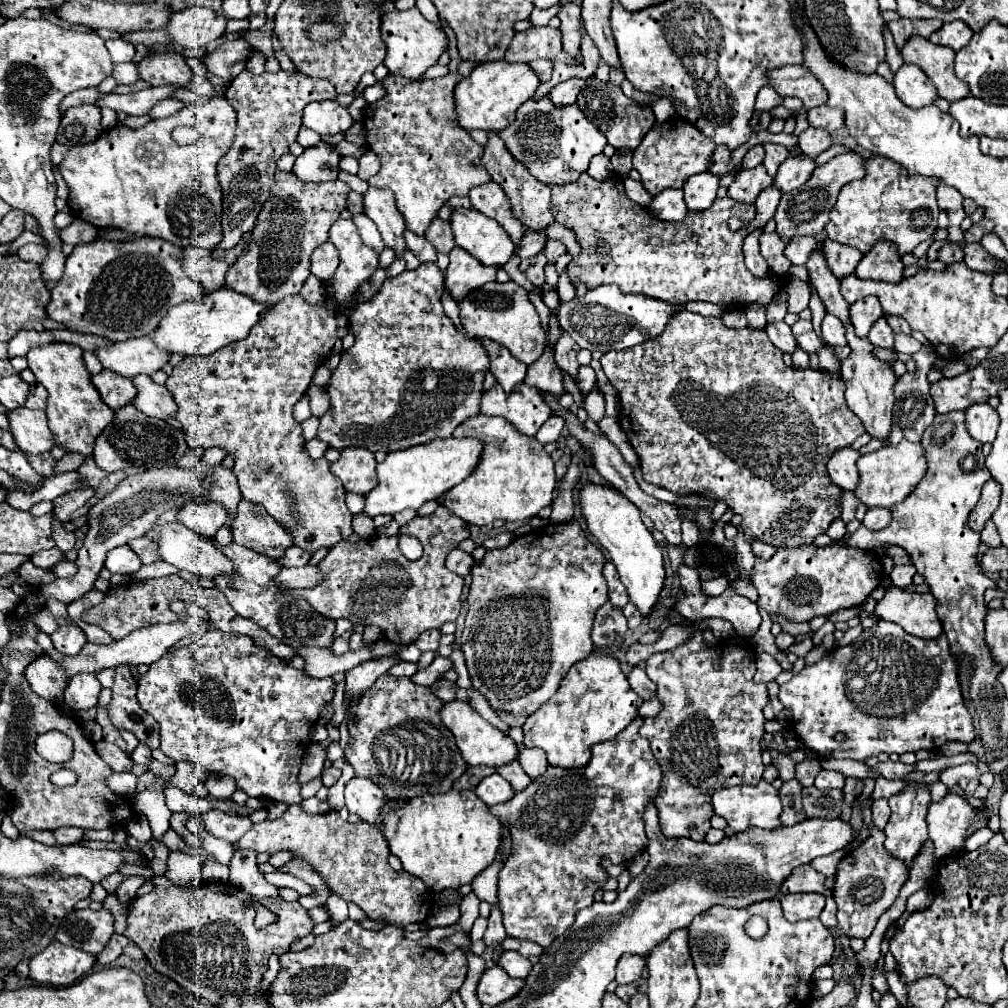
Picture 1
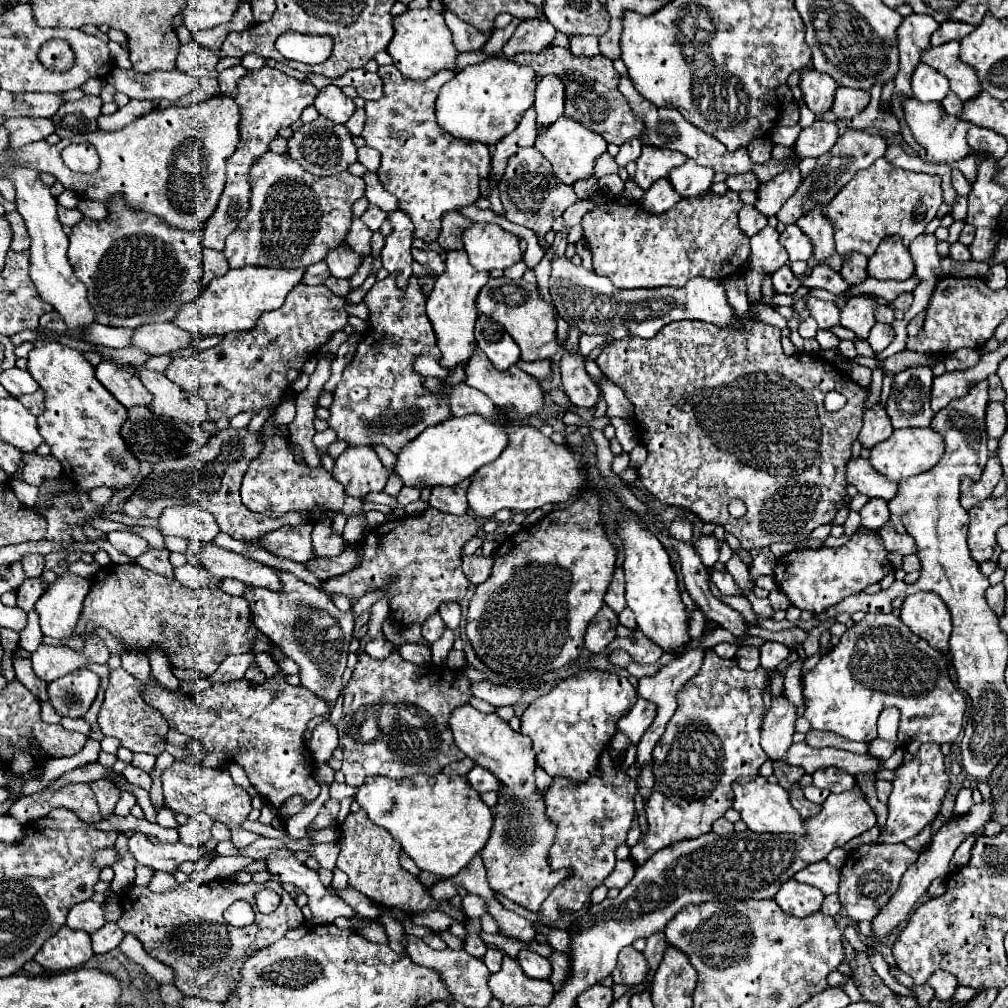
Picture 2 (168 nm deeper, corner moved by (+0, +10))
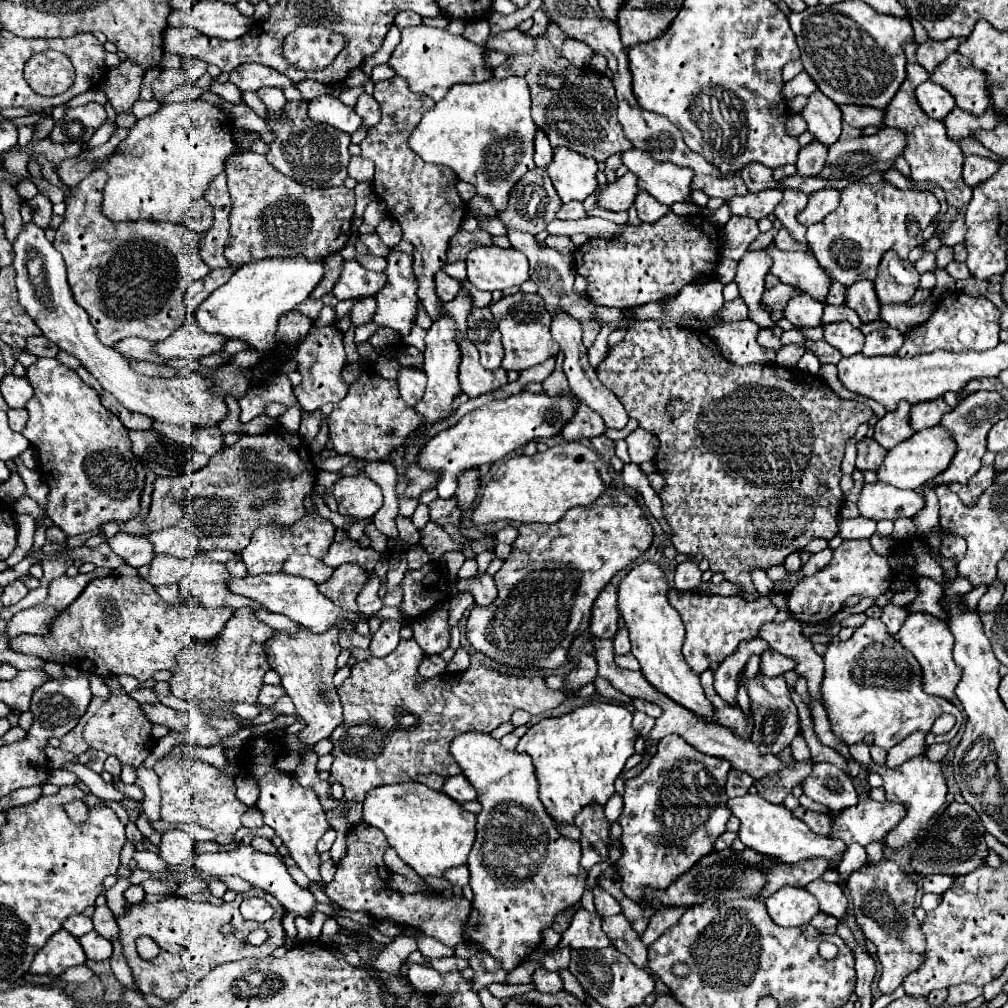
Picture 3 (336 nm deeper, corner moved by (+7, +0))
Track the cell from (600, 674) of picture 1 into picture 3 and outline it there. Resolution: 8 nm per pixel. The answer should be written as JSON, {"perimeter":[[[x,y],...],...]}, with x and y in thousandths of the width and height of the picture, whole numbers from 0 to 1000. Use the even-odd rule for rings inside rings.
{"perimeter":[[[582,697],[578,701],[568,703],[557,711],[537,713],[515,733],[513,745],[525,747],[531,759],[533,775],[535,775],[535,793],[541,799],[543,807],[557,816],[568,816],[570,809],[584,797],[600,799],[602,793],[610,787],[610,773],[618,765],[620,755],[628,749],[628,739],[632,733],[632,725],[626,719],[628,707],[612,697]]]}

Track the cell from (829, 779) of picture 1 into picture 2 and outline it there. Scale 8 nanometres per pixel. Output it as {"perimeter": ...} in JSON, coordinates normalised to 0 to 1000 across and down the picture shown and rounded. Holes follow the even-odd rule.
{"perimeter":[[[817,761],[817,763],[812,763],[806,767],[806,779],[812,781],[812,783],[821,783],[825,787],[837,787],[837,785],[843,785],[849,777],[849,773],[831,763],[831,761]]]}

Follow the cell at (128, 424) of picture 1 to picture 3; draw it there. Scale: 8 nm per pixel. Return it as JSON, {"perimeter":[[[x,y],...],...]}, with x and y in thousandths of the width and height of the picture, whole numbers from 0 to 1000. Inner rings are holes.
{"perimeter":[[[128,428],[132,439],[130,447],[140,457],[140,461],[154,471],[180,471],[199,465],[207,453],[191,443],[178,441],[158,432],[156,428]]]}

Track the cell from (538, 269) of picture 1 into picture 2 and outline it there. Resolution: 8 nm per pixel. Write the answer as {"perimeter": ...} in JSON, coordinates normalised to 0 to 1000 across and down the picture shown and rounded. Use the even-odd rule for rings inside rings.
{"perimeter":[[[522,146],[504,158],[502,172],[496,180],[496,199],[500,203],[502,215],[508,221],[520,223],[528,227],[534,235],[540,235],[542,229],[548,225],[550,213],[558,213],[558,209],[571,201],[571,191],[565,184],[560,184],[550,176],[546,160],[542,160],[542,156],[534,148]]]}

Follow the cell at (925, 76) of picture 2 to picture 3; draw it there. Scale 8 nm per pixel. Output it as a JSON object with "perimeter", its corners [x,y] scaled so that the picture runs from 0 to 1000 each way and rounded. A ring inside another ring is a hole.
{"perimeter":[[[918,80],[908,88],[908,96],[912,106],[924,116],[924,118],[932,118],[936,120],[939,116],[939,112],[947,106],[947,98],[943,96],[943,92],[939,92],[934,84],[926,82],[926,80]]]}

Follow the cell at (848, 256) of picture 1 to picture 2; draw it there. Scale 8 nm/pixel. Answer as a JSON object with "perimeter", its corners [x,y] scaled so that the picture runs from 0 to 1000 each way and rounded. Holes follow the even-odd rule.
{"perimeter":[[[845,251],[843,255],[837,255],[837,263],[833,273],[837,275],[837,279],[847,285],[851,281],[855,281],[857,277],[861,277],[861,257],[855,255],[853,251]]]}

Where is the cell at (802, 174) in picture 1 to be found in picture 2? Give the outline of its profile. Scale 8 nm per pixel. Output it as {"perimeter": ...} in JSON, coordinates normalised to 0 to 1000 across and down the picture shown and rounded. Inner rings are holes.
{"perimeter":[[[786,166],[786,168],[778,170],[776,174],[772,174],[766,180],[762,180],[762,182],[752,186],[752,189],[750,189],[750,193],[752,193],[750,207],[754,211],[762,213],[762,215],[770,213],[772,207],[776,205],[776,201],[784,193],[790,191],[792,184],[794,184],[794,170],[792,170],[792,166]]]}

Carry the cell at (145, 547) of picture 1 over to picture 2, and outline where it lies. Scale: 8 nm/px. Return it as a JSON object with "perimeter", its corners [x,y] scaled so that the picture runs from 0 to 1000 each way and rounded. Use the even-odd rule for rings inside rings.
{"perimeter":[[[147,545],[141,553],[135,555],[137,561],[153,566],[153,568],[159,568],[159,570],[165,570],[167,574],[173,574],[171,572],[171,561],[167,557],[167,547],[165,545]]]}

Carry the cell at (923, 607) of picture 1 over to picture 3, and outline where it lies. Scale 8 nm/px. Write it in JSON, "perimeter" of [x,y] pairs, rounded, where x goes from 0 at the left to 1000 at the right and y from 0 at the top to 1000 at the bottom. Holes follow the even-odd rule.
{"perimeter":[[[904,608],[894,626],[892,626],[892,638],[902,644],[908,654],[912,656],[914,664],[916,664],[916,676],[918,676],[918,686],[924,688],[924,689],[930,689],[930,691],[936,691],[936,693],[945,693],[947,688],[945,684],[949,682],[951,674],[953,674],[953,664],[947,660],[945,652],[943,652],[943,646],[945,646],[945,630],[939,622],[938,616],[930,614],[928,610],[924,608]]]}

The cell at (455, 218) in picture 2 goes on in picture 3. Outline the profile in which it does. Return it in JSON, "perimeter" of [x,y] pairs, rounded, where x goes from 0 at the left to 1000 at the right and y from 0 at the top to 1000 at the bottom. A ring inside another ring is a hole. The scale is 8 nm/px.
{"perimeter":[[[473,227],[469,231],[465,229],[453,229],[447,235],[445,247],[443,247],[443,261],[451,261],[451,259],[461,259],[463,251],[467,247],[471,247],[473,243],[487,243],[487,233],[479,227]]]}

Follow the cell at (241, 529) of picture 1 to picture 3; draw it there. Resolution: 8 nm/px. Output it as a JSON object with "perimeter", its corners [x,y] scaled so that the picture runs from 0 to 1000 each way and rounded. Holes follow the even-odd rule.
{"perimeter":[[[287,551],[285,559],[281,559],[281,566],[295,572],[305,572],[313,578],[320,578],[328,572],[330,564],[320,561],[318,555],[313,555],[309,551]]]}

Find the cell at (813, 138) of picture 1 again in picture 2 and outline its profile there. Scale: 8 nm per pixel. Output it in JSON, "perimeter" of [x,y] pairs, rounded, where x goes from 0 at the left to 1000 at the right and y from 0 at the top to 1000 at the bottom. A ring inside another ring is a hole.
{"perimeter":[[[810,118],[806,126],[796,128],[788,150],[790,156],[798,158],[798,156],[813,156],[817,152],[821,152],[827,146],[827,140],[831,138],[831,126],[829,122],[823,120],[815,120]]]}

